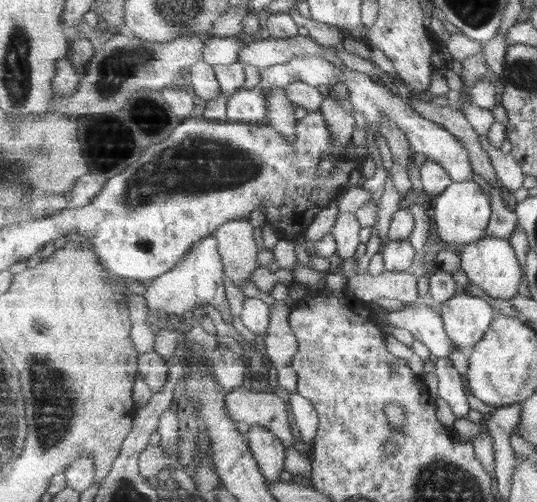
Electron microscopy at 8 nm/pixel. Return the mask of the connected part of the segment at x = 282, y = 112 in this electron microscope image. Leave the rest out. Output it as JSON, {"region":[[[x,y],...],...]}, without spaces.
{"region":[[[273,88],[267,94],[268,122],[287,141],[293,143],[297,130],[297,118],[295,115],[295,104],[288,98],[285,88]]]}

